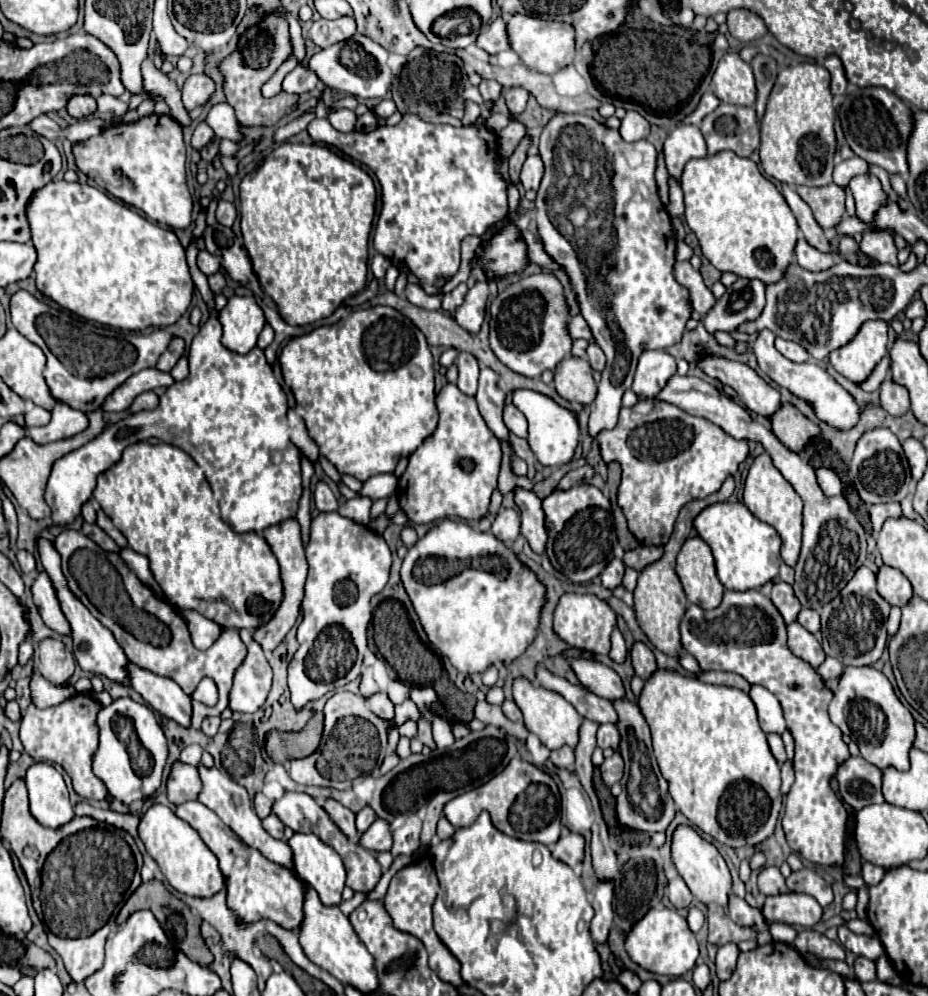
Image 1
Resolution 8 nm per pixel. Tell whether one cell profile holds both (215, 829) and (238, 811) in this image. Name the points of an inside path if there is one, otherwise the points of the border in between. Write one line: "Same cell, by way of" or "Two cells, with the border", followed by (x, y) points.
Two cells, with the border (198, 800), (206, 805), (208, 809), (214, 811), (246, 845), (260, 851), (266, 859), (291, 871)

